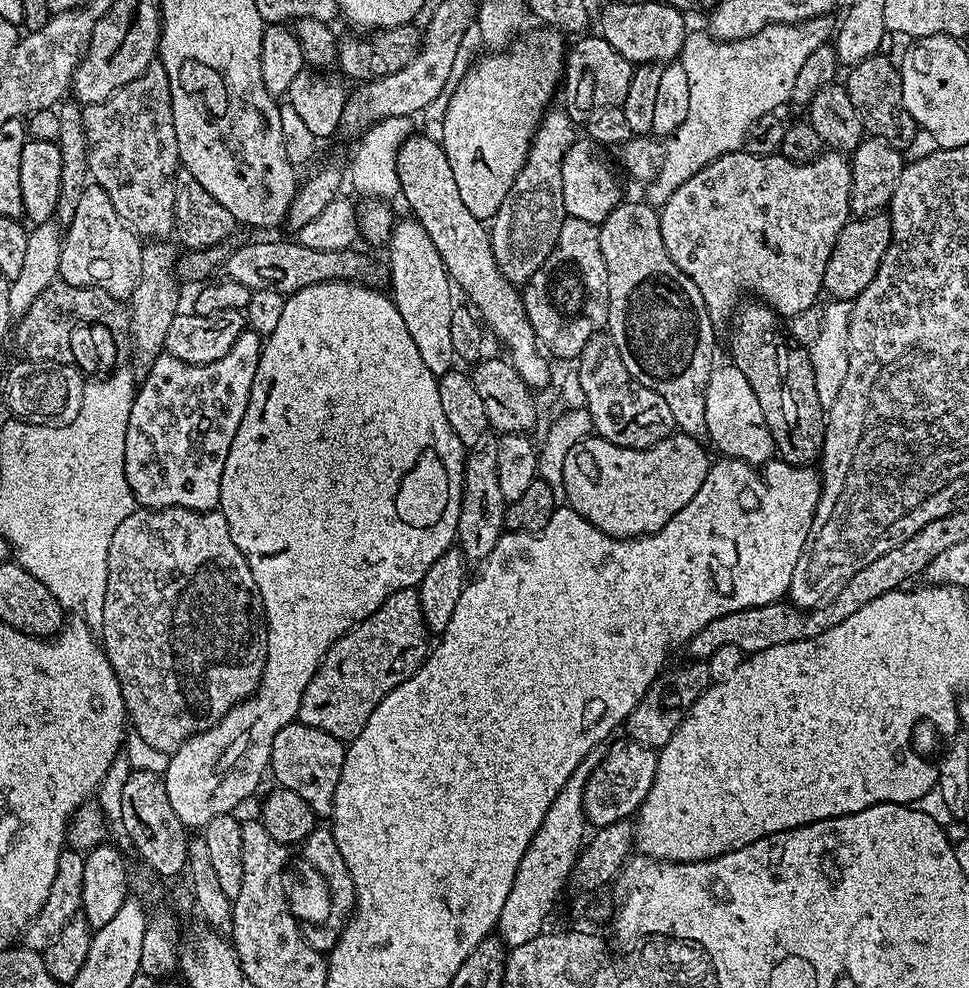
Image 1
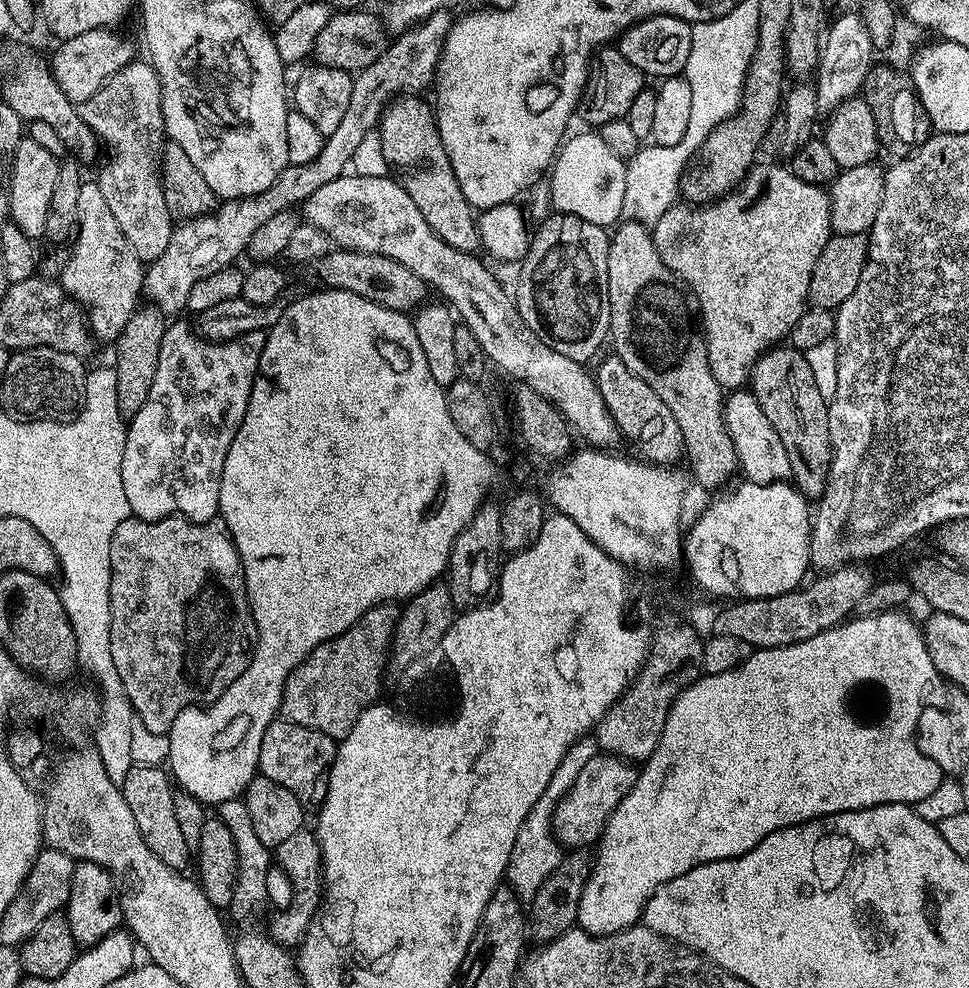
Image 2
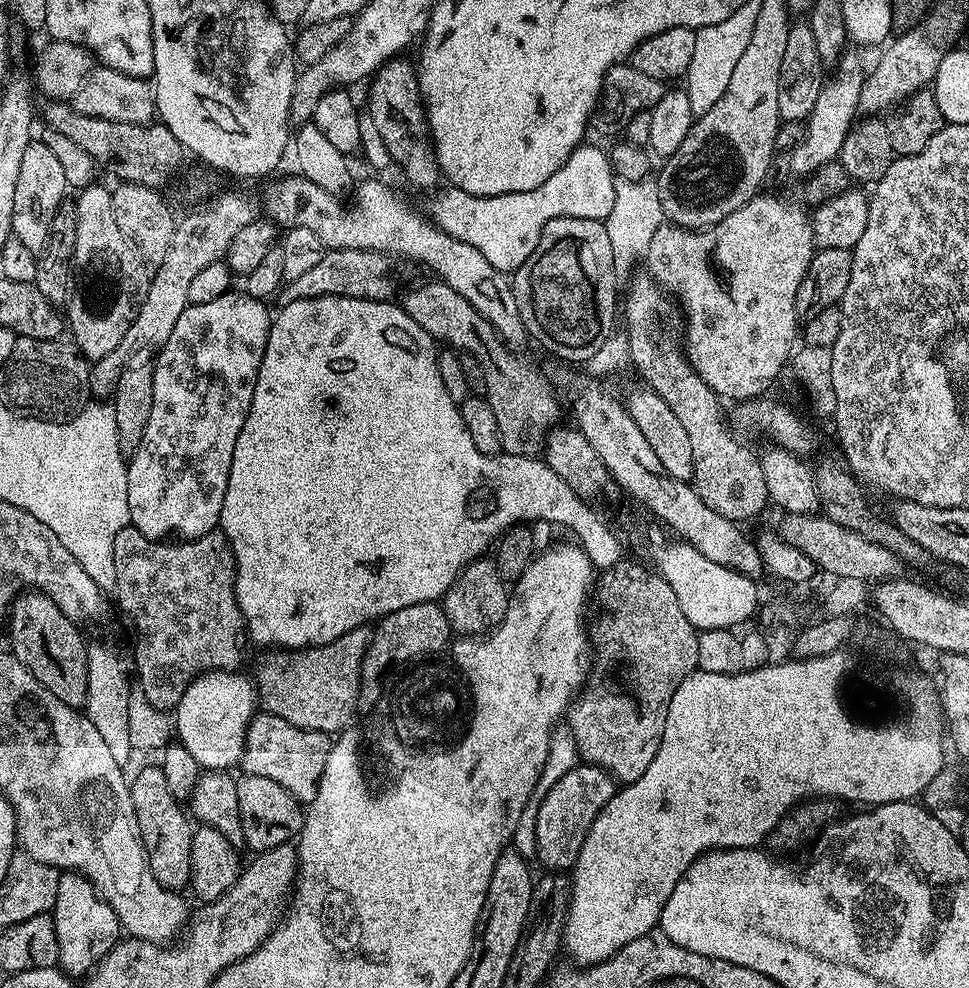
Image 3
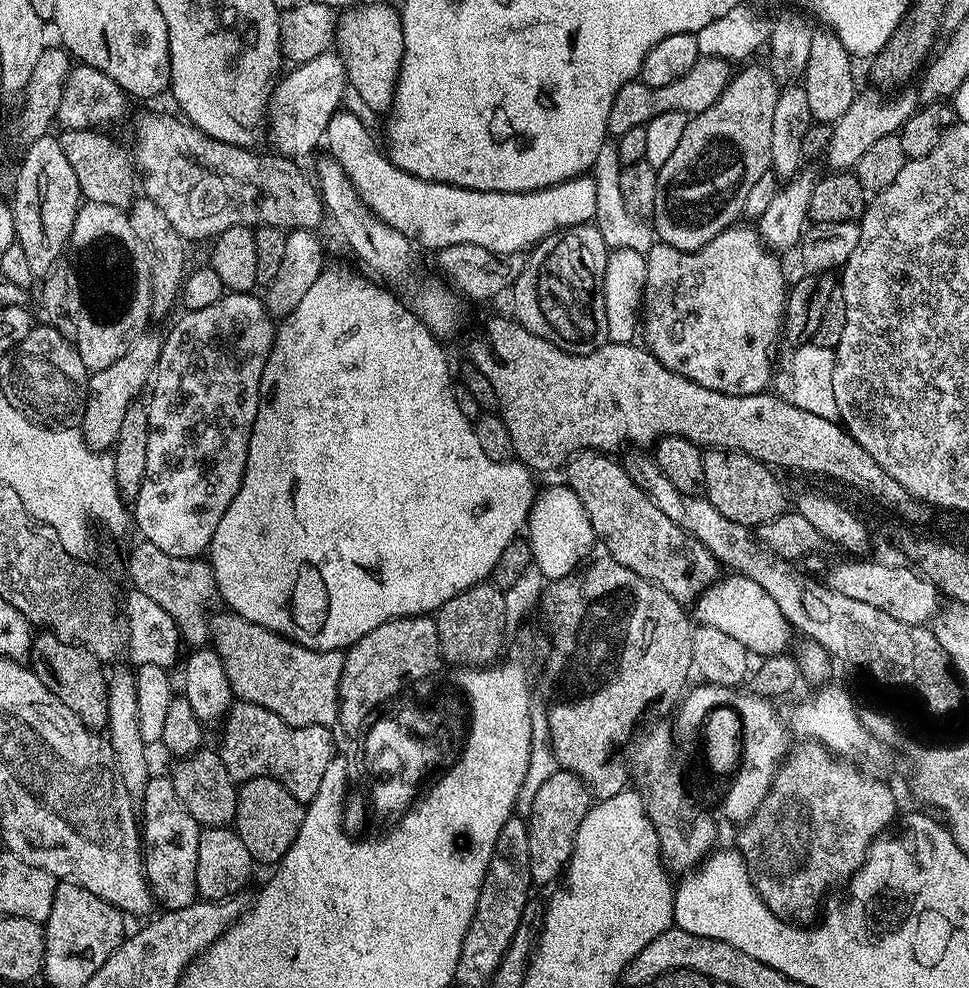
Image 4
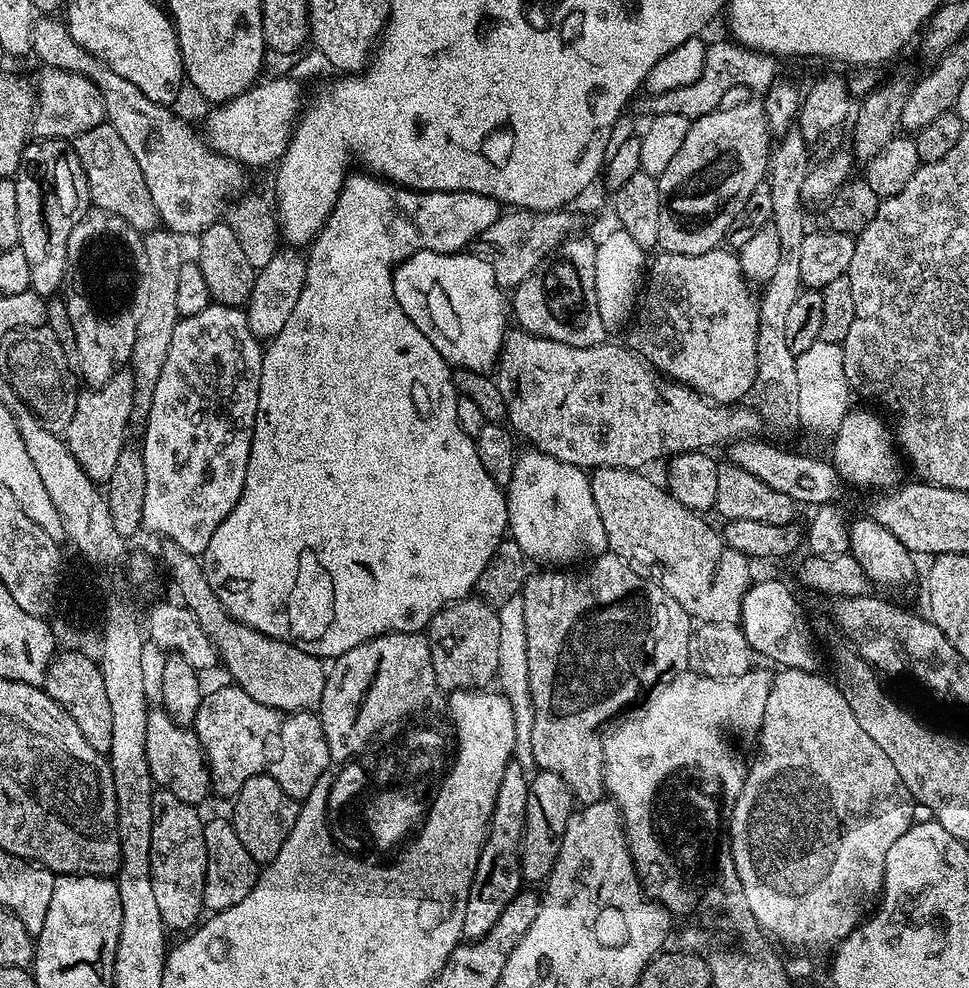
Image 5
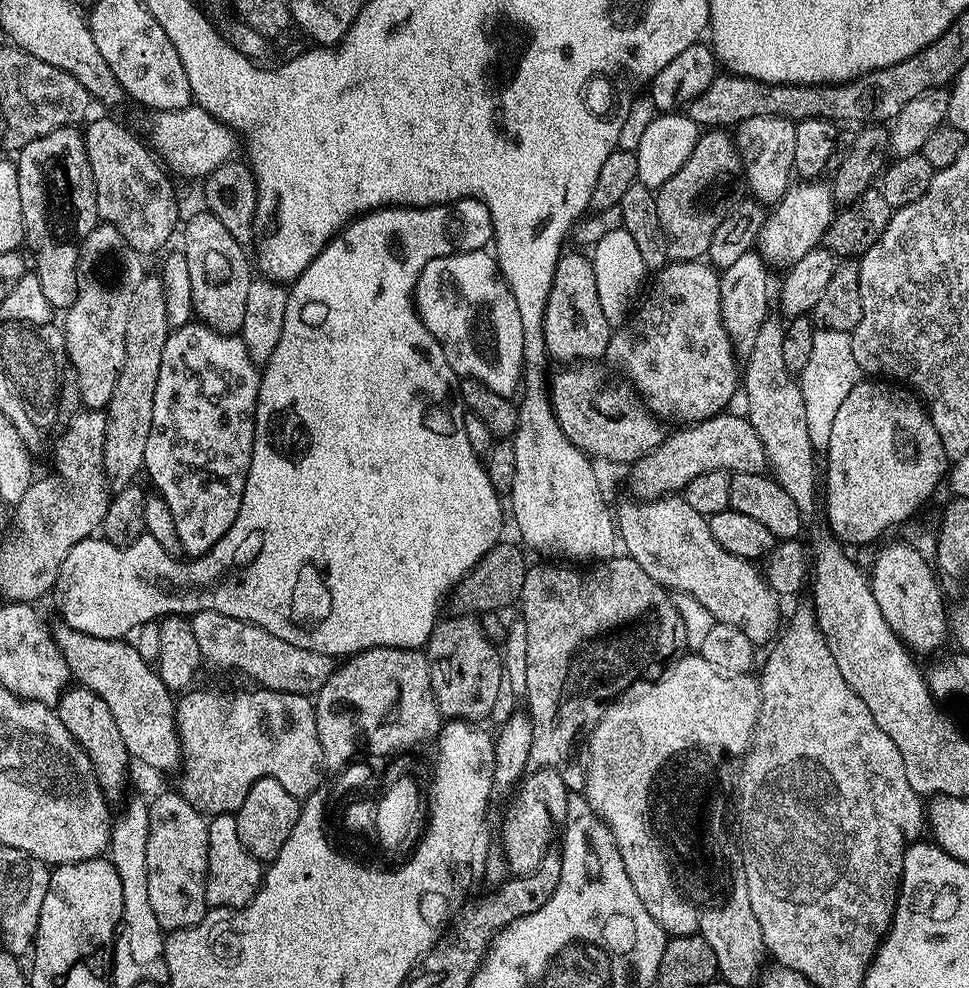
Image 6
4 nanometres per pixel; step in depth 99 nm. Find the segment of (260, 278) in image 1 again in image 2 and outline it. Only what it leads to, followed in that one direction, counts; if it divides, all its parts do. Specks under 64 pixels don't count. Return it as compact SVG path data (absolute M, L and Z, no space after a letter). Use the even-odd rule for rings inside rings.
M349 248L330 250L322 258L311 261L312 276L324 283L327 289L341 288L355 296L366 298L378 306L386 306L395 312L411 313L429 299L430 289L414 270L406 270L402 262L386 258L382 254L351 252ZM428 296L428 297L427 297Z

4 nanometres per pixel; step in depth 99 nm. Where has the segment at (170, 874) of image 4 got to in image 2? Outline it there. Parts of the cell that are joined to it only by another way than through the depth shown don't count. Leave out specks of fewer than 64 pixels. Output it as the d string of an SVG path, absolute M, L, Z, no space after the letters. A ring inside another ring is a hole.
M133 764L122 787L126 806L130 806L134 822L138 822L138 830L146 846L150 846L150 850L154 850L154 854L158 854L158 858L166 866L183 869L183 864L190 856L190 849L186 846L186 838L182 838L178 818L174 815L174 784L169 773L154 764Z

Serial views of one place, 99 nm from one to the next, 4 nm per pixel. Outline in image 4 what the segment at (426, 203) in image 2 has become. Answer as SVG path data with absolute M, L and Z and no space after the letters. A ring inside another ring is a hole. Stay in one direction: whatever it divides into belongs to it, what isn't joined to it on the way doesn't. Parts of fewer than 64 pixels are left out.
M357 3L356 7L339 13L334 44L338 49L340 60L344 63L344 72L348 76L347 87L351 91L352 88L356 91L355 99L366 102L366 106L370 106L370 110L378 114L387 113L391 109L392 99L396 93L396 83L404 53L404 22L401 13L397 9L395 12L388 4Z

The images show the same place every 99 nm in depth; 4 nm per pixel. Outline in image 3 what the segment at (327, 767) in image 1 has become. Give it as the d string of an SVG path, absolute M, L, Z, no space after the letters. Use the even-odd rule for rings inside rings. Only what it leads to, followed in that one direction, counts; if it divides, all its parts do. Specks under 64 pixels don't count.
M261 711L248 723L242 768L249 776L265 776L278 782L300 805L307 806L314 802L314 794L318 794L318 782L322 782L322 770L326 770L326 754L330 754L331 745L327 732L290 726L286 718Z

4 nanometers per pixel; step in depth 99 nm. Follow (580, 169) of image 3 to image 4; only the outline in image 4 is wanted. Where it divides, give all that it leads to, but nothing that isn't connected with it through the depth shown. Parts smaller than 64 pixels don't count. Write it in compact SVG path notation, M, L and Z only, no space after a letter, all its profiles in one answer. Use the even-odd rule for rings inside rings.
M357 120L352 124L352 141L350 141L350 182L352 188L360 195L361 202L372 211L376 216L382 218L382 222L388 224L394 230L398 230L403 236L415 238L421 236L422 239L428 240L428 244L432 250L439 250L446 246L454 246L455 244L473 244L474 246L486 246L492 252L497 252L499 256L511 256L513 254L523 253L525 250L531 249L540 241L547 238L551 232L555 232L561 228L569 228L570 226L578 226L595 221L596 207L598 206L598 190L596 189L596 181L591 175L575 176L573 180L567 180L561 184L556 184L553 188L539 188L536 192L483 192L482 190L470 190L469 188L459 188L453 184L439 184L438 182L430 182L418 178L414 174L410 174L406 170L402 170L398 166L394 166L387 155L376 145L376 140L372 137L371 131L365 130L362 122Z

